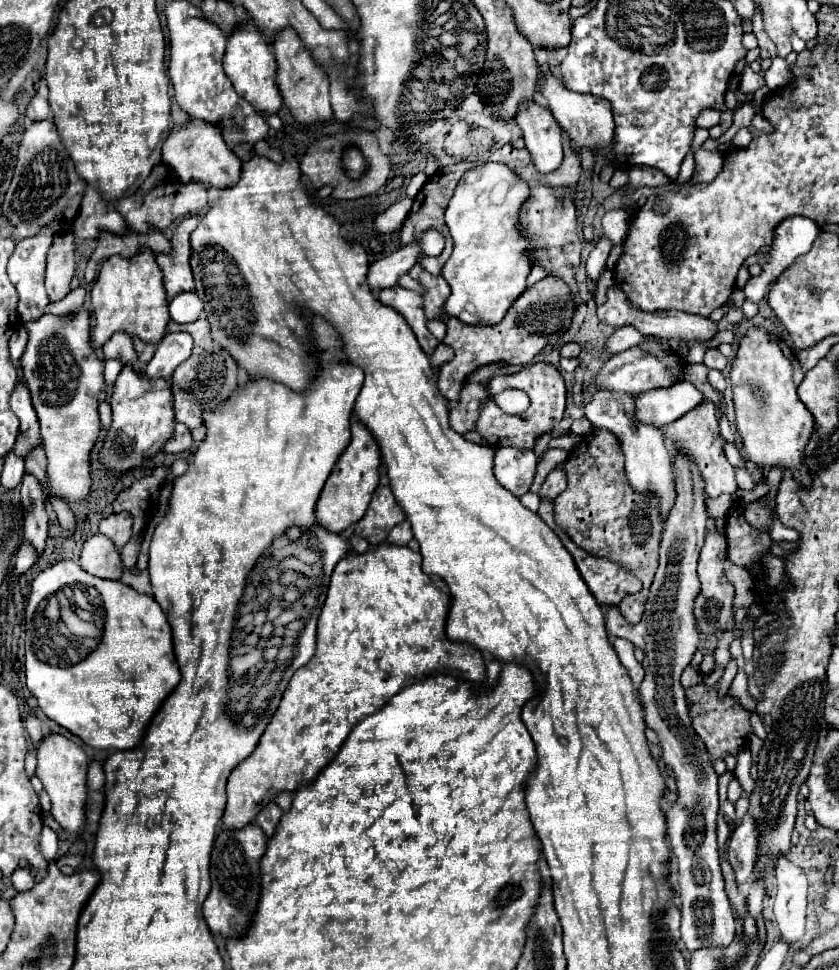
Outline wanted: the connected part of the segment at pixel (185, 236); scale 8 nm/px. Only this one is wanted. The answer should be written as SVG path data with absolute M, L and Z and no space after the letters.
M204 212L194 214L184 218L172 236L172 252L170 256L156 256L156 264L162 270L164 276L164 290L166 290L166 300L170 302L174 296L182 292L192 292L194 290L194 278L190 270L190 232L200 224L204 218Z

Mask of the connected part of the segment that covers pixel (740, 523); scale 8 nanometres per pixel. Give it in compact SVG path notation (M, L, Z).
M732 506L732 512L726 520L726 540L728 540L728 558L738 564L738 566L748 566L752 560L760 560L760 556L766 552L766 550L772 550L776 556L784 556L788 550L792 550L796 544L790 544L790 542L782 542L778 546L772 544L770 536L764 534L764 532L758 532L754 530L742 516L742 508L740 506Z

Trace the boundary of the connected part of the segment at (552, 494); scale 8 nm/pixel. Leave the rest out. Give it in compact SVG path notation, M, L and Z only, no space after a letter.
M556 466L542 484L540 496L548 496L550 500L554 500L560 492L564 492L564 488L566 488L566 472L562 466Z

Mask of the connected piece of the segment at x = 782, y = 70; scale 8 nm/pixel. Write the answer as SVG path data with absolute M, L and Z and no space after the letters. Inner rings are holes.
M774 58L772 66L764 72L764 78L766 78L766 86L770 90L778 90L778 88L784 88L784 84L790 82L792 72L788 70L788 64L786 64L784 58Z

